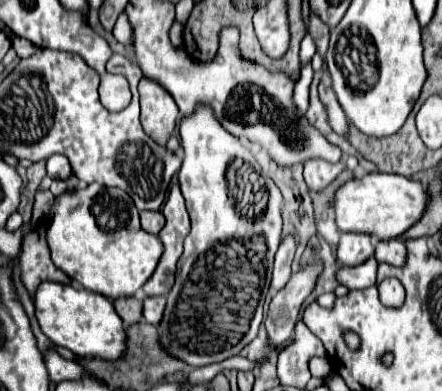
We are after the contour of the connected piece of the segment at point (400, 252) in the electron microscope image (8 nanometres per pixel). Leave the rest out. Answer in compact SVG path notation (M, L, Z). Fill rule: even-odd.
M398 239L380 241L376 245L376 257L380 263L388 263L394 267L402 267L406 263L406 245Z

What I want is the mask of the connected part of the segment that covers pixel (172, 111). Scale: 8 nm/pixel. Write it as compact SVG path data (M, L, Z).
M142 77L138 91L140 91L140 107L142 107L142 115L140 115L142 129L158 145L166 145L176 129L176 121L180 119L180 111L172 95L162 85L146 77Z

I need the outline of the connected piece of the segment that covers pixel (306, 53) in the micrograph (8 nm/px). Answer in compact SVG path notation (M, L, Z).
M306 35L306 37L304 37L304 41L302 41L302 47L300 47L300 63L302 63L302 65L306 65L308 61L312 61L314 53L316 53L316 45L314 45L312 37L310 37L310 35Z

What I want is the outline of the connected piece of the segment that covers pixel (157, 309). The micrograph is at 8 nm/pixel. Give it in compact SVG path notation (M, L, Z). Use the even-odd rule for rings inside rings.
M146 297L144 299L144 319L152 325L162 323L162 313L166 309L166 297Z

